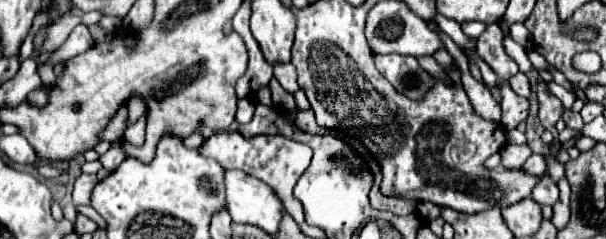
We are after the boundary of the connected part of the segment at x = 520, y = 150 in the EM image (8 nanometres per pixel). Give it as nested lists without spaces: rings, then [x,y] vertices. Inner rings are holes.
[[[506,145],[502,149],[502,167],[518,169],[524,165],[524,161],[532,155],[532,149],[528,145]]]

